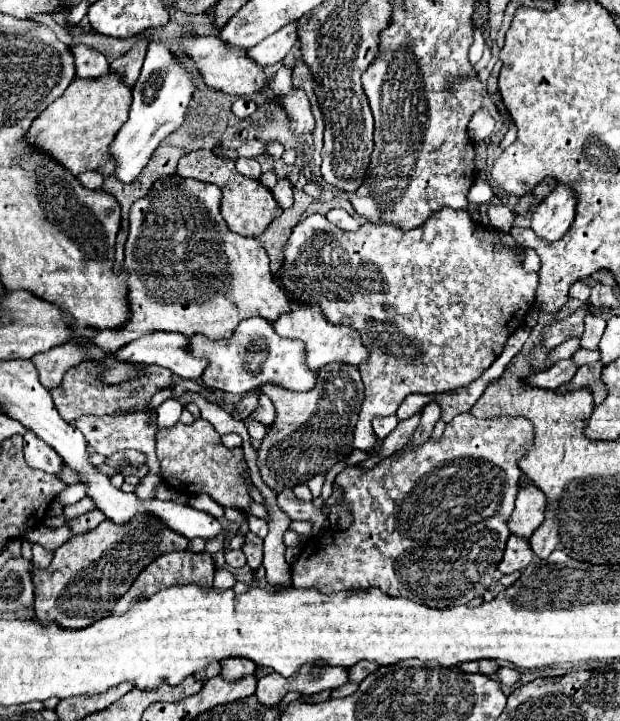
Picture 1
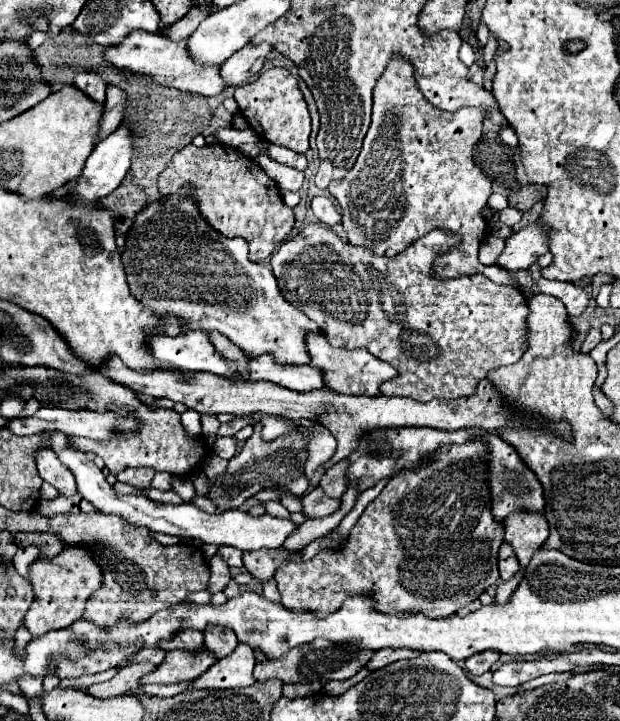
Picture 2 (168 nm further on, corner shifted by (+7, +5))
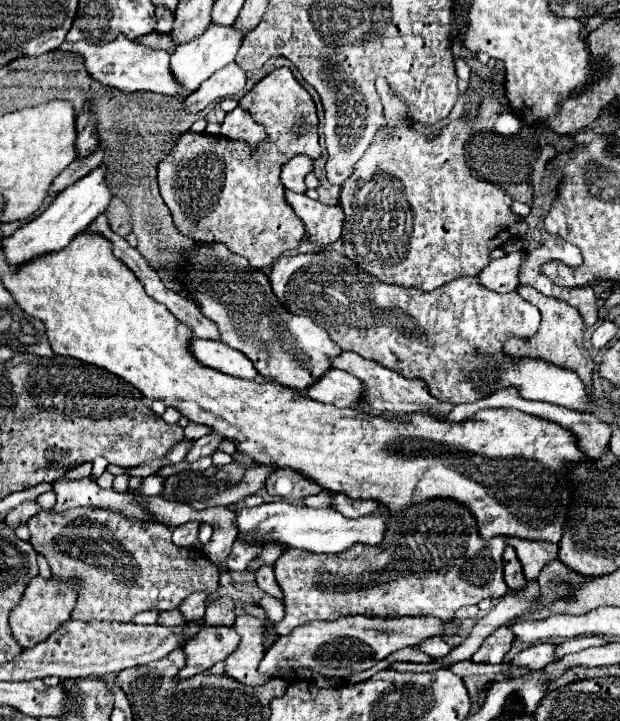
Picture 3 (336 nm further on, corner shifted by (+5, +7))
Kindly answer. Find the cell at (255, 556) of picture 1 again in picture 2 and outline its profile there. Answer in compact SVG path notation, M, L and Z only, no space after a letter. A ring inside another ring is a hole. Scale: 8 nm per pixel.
M282 548L276 550L254 550L254 552L244 552L244 566L246 570L260 582L266 582L274 576L278 566L288 560L288 552Z

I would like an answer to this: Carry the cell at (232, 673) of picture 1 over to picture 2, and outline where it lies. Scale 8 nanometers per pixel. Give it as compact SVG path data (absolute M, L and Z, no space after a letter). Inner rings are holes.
M206 628L204 644L208 646L210 652L214 650L218 658L224 658L234 650L234 646L238 644L238 638L234 636L234 632L230 632L230 628Z

